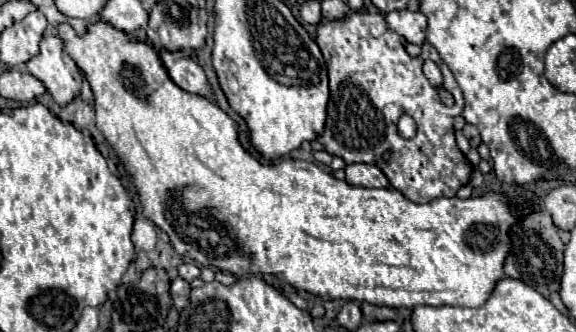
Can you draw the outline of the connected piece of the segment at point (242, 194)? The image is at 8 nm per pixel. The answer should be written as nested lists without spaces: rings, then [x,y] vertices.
[[[96,20],[88,24],[86,32],[78,36],[70,24],[58,24],[56,36],[62,40],[64,50],[68,56],[78,64],[86,80],[90,82],[92,94],[94,94],[94,110],[96,110],[96,128],[104,134],[108,144],[118,154],[120,162],[124,164],[126,172],[130,174],[134,186],[138,188],[138,196],[142,202],[142,212],[148,220],[152,220],[158,228],[162,228],[170,236],[170,244],[180,256],[196,260],[200,266],[206,268],[218,268],[222,272],[232,272],[234,276],[250,276],[250,274],[276,274],[282,280],[286,280],[296,290],[306,290],[314,296],[320,296],[322,300],[358,300],[368,302],[376,306],[390,306],[390,308],[414,308],[420,304],[428,306],[444,306],[444,304],[456,304],[456,306],[482,306],[488,300],[488,294],[492,292],[492,286],[504,276],[504,258],[510,250],[510,238],[508,232],[512,224],[518,220],[518,216],[532,212],[534,202],[522,204],[518,210],[512,204],[512,200],[504,194],[484,194],[478,198],[434,198],[426,204],[414,204],[410,202],[402,192],[394,188],[360,188],[350,186],[344,180],[336,180],[332,174],[324,172],[320,166],[304,160],[282,160],[274,164],[262,164],[256,160],[250,152],[244,150],[244,146],[238,140],[238,124],[224,112],[220,106],[208,98],[200,98],[196,94],[188,94],[186,90],[178,88],[172,78],[168,76],[160,56],[152,46],[144,40],[138,40],[134,34],[128,34],[124,30],[116,30],[112,24],[104,20]]]

